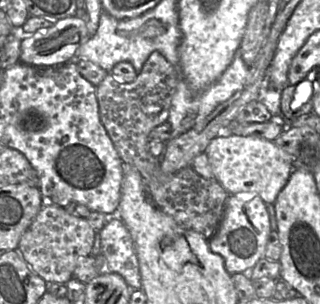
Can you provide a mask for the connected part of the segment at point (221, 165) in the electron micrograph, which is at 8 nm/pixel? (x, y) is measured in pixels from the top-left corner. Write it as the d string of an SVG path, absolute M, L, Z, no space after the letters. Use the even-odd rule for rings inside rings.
M225 132L211 140L205 154L215 179L230 195L259 196L266 204L274 204L293 171L292 165L273 141L254 136Z

